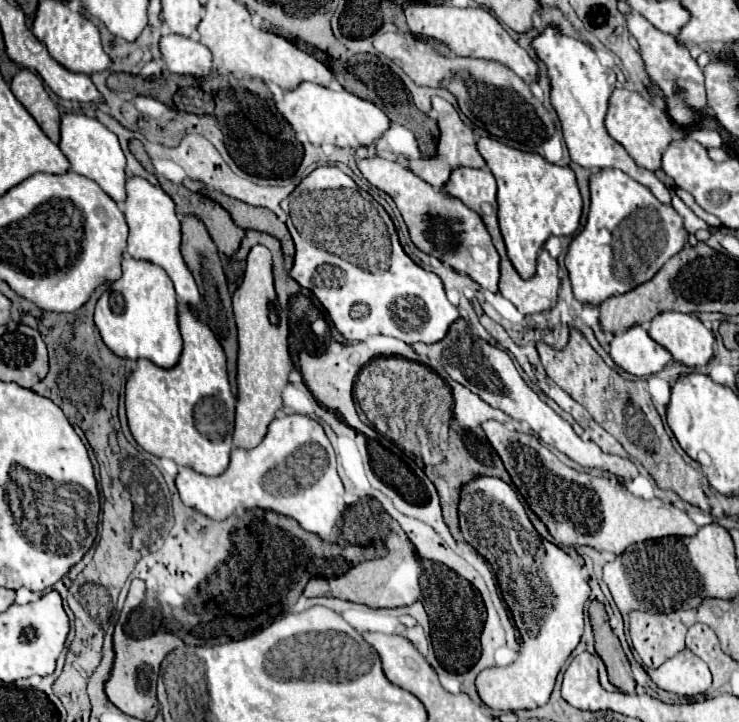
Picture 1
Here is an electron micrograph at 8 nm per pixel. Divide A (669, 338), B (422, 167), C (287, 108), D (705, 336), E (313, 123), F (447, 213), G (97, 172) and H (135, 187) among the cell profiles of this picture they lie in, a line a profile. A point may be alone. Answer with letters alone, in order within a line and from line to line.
A D
B
C E
F
G
H

